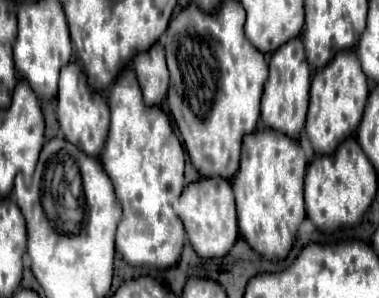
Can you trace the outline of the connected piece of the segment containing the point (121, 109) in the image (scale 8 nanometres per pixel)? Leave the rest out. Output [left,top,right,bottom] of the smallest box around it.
[100,68,186,270]

